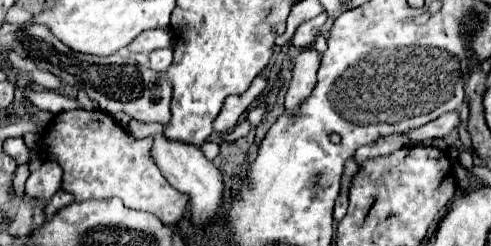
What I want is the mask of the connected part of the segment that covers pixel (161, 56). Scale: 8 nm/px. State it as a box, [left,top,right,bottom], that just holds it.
[150,50,172,72]

